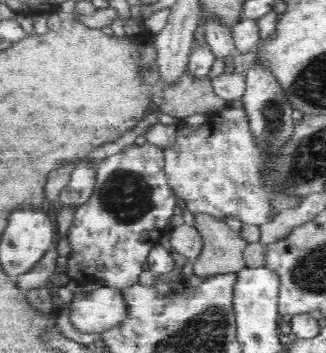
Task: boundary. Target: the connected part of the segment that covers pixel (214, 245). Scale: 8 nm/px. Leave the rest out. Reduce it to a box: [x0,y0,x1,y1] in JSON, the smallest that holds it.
[193,213,249,278]

